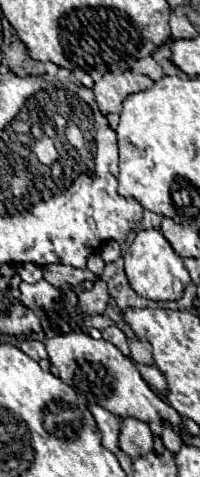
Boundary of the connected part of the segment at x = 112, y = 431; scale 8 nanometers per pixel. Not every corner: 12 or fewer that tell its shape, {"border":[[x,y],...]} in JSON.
{"border":[[89,405],[103,445],[119,449],[121,419],[99,405]]}

